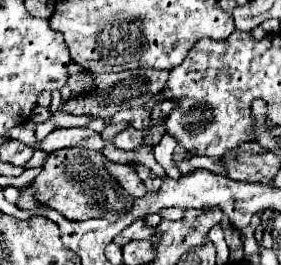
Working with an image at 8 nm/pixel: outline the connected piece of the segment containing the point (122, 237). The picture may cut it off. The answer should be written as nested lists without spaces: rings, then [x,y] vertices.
[[[138,217],[138,219],[134,219],[134,221],[114,239],[114,243],[118,243],[120,247],[126,245],[128,241],[132,241],[132,239],[144,239],[144,241],[150,241],[150,243],[152,243],[152,241],[156,241],[154,229],[156,229],[156,227],[146,225],[146,219],[144,219],[144,217]]]

